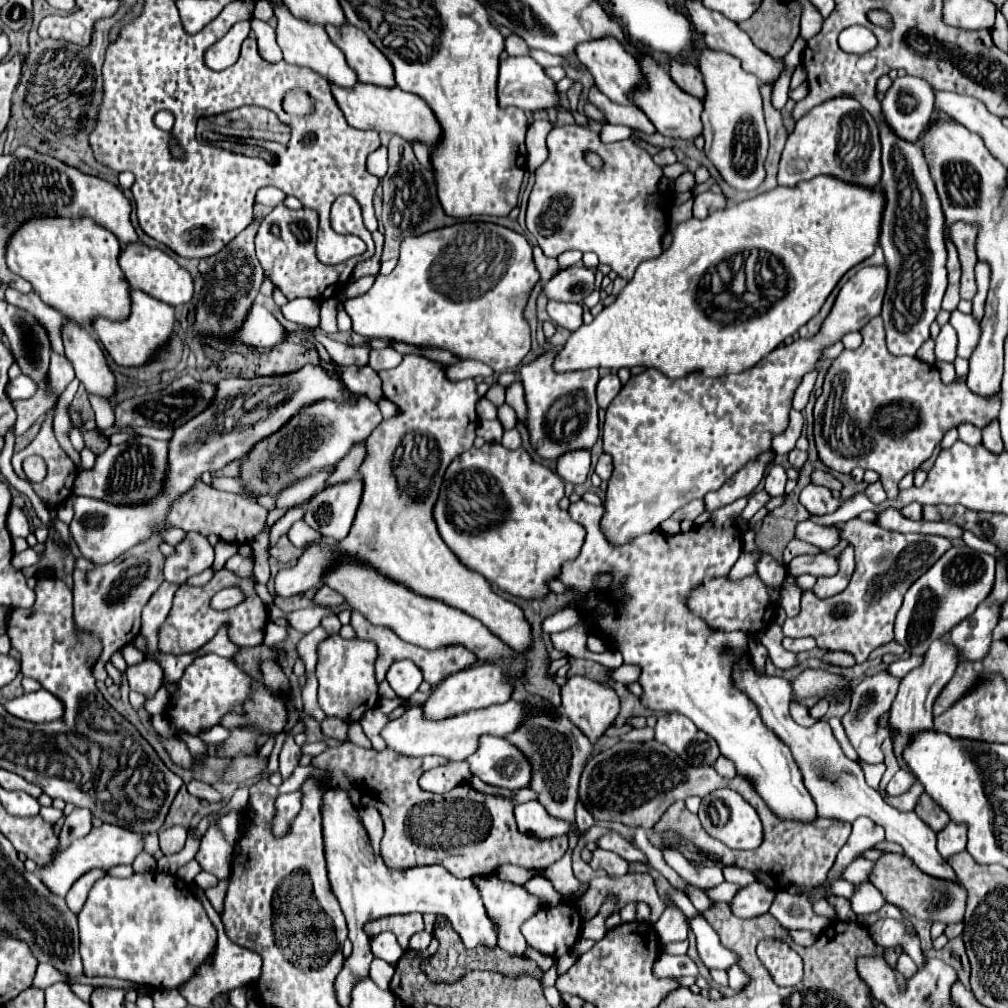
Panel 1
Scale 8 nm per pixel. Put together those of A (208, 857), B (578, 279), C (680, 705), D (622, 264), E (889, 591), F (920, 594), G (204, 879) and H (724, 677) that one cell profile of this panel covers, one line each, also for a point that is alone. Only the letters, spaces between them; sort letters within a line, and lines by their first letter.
A
B
C H
D
E
F
G

